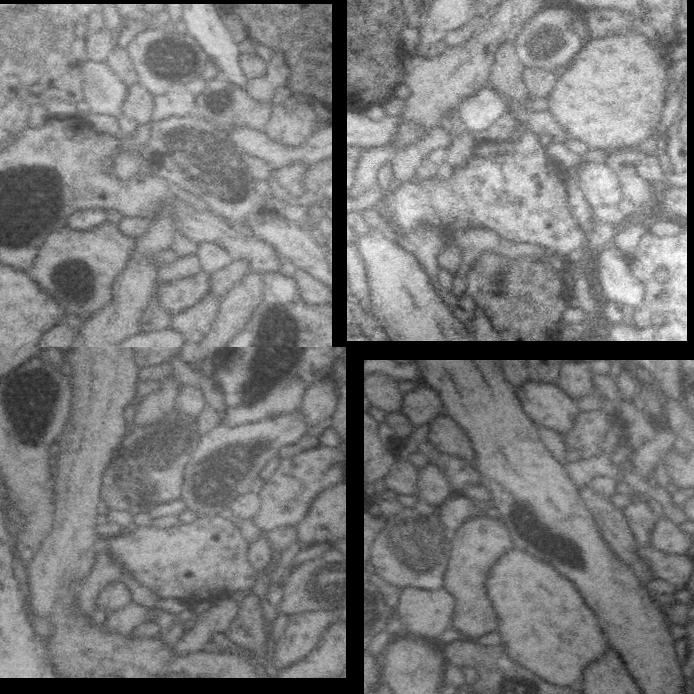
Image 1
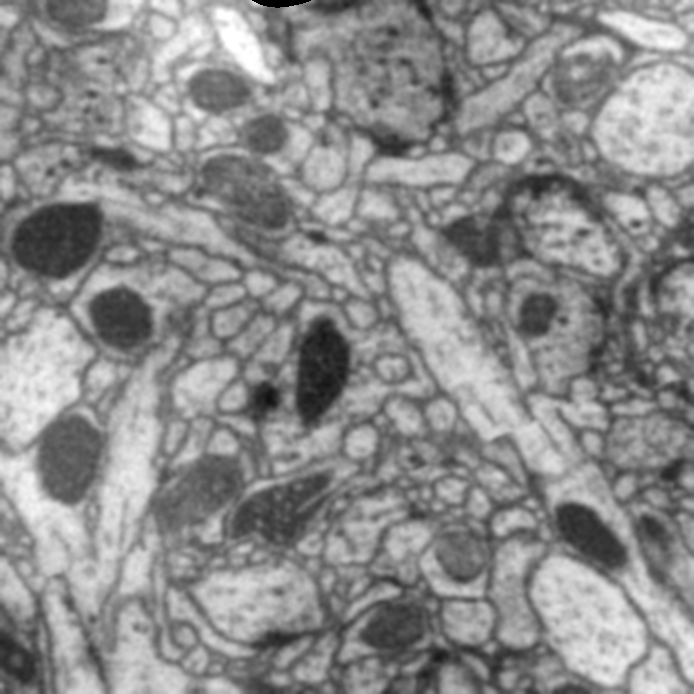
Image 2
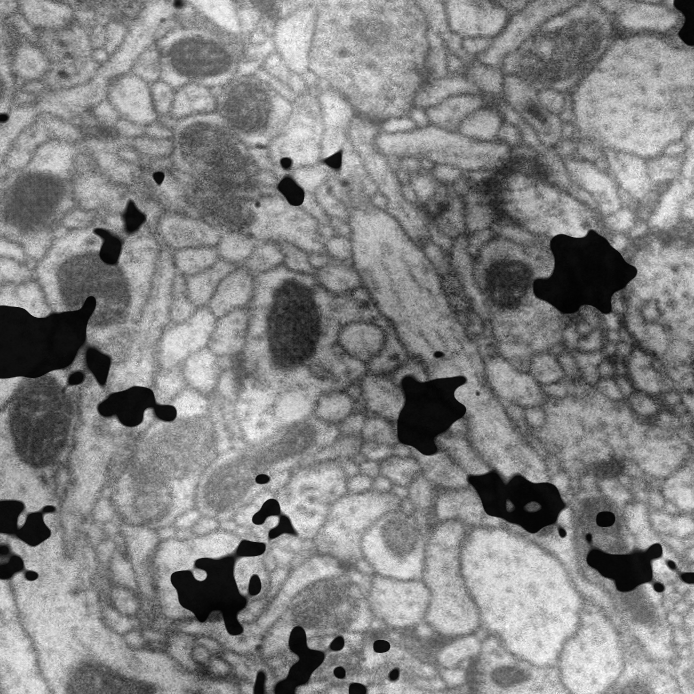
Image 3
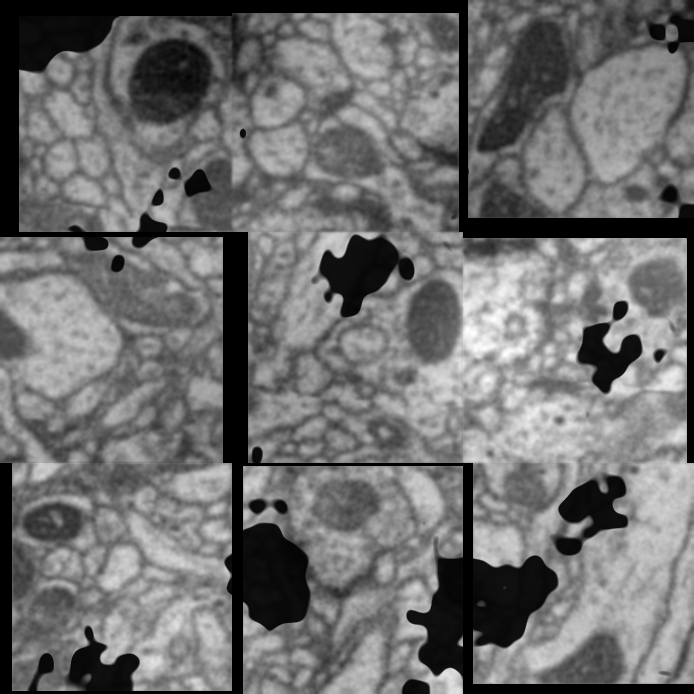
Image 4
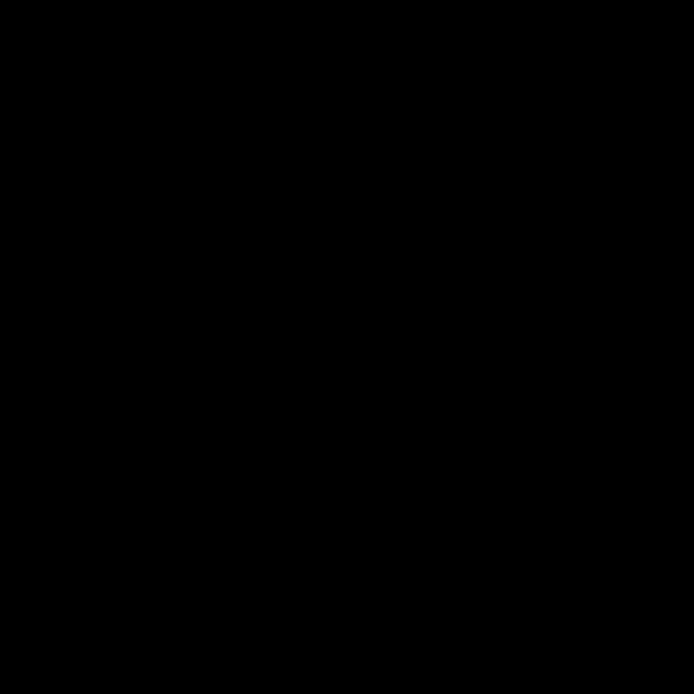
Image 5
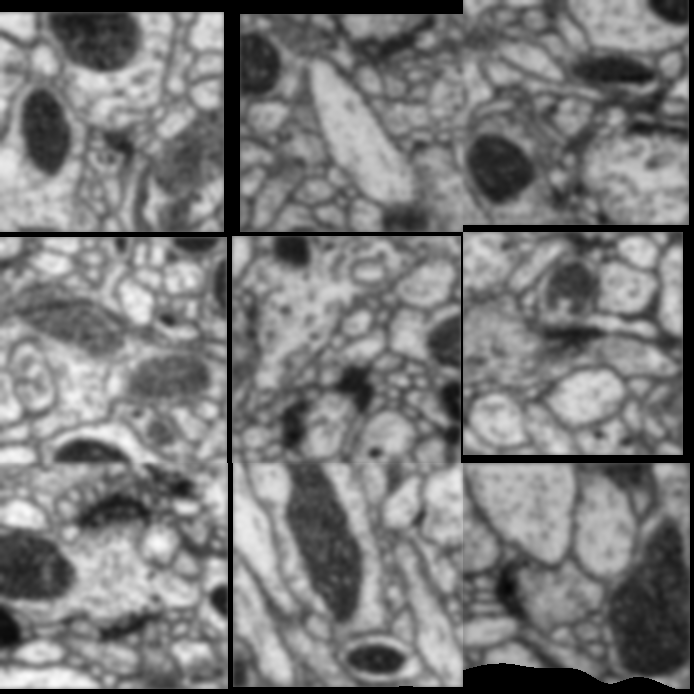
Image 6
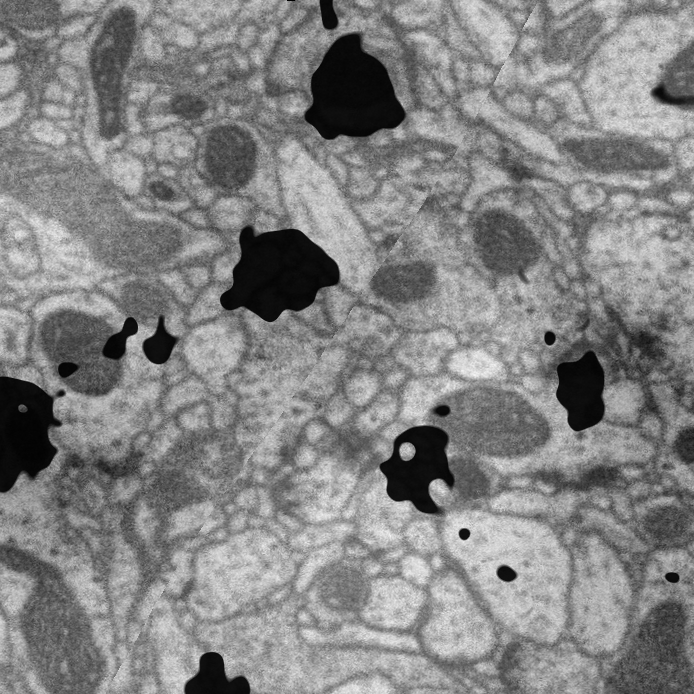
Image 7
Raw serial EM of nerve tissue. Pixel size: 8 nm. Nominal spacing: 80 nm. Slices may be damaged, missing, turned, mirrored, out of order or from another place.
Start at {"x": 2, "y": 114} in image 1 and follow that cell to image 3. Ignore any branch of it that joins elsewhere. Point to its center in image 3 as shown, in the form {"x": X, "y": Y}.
{"x": 47, "y": 126}

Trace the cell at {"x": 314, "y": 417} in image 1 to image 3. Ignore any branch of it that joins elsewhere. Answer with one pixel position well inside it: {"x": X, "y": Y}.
{"x": 335, "y": 407}

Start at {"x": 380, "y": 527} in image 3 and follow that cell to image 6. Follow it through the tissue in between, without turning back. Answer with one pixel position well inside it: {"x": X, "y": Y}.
{"x": 638, "y": 250}

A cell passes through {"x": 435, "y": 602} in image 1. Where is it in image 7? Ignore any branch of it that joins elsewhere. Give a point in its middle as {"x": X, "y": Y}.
{"x": 393, "y": 604}

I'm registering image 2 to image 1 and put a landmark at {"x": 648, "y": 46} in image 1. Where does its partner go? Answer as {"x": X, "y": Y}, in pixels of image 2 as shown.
{"x": 680, "y": 76}

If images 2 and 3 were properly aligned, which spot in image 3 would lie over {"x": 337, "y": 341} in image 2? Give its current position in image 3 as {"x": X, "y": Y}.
{"x": 307, "y": 310}

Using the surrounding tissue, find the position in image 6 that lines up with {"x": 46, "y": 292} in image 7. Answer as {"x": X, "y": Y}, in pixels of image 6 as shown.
{"x": 62, "y": 427}

